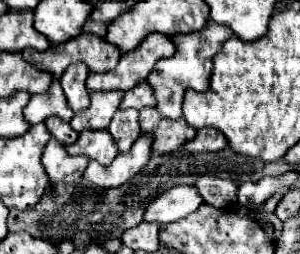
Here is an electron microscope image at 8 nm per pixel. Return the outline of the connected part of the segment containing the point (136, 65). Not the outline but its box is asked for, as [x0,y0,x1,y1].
[87,33,175,91]

